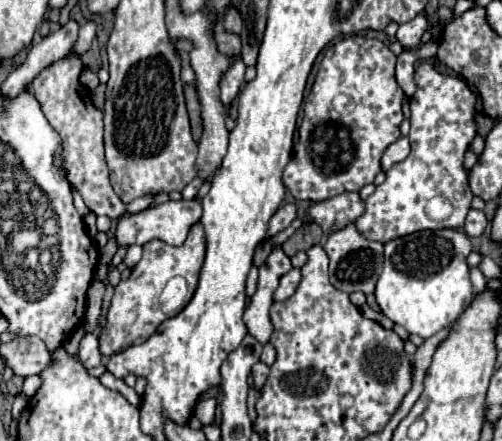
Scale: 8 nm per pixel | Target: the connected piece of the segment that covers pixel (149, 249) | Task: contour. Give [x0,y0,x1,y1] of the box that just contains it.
[100,222,206,356]

